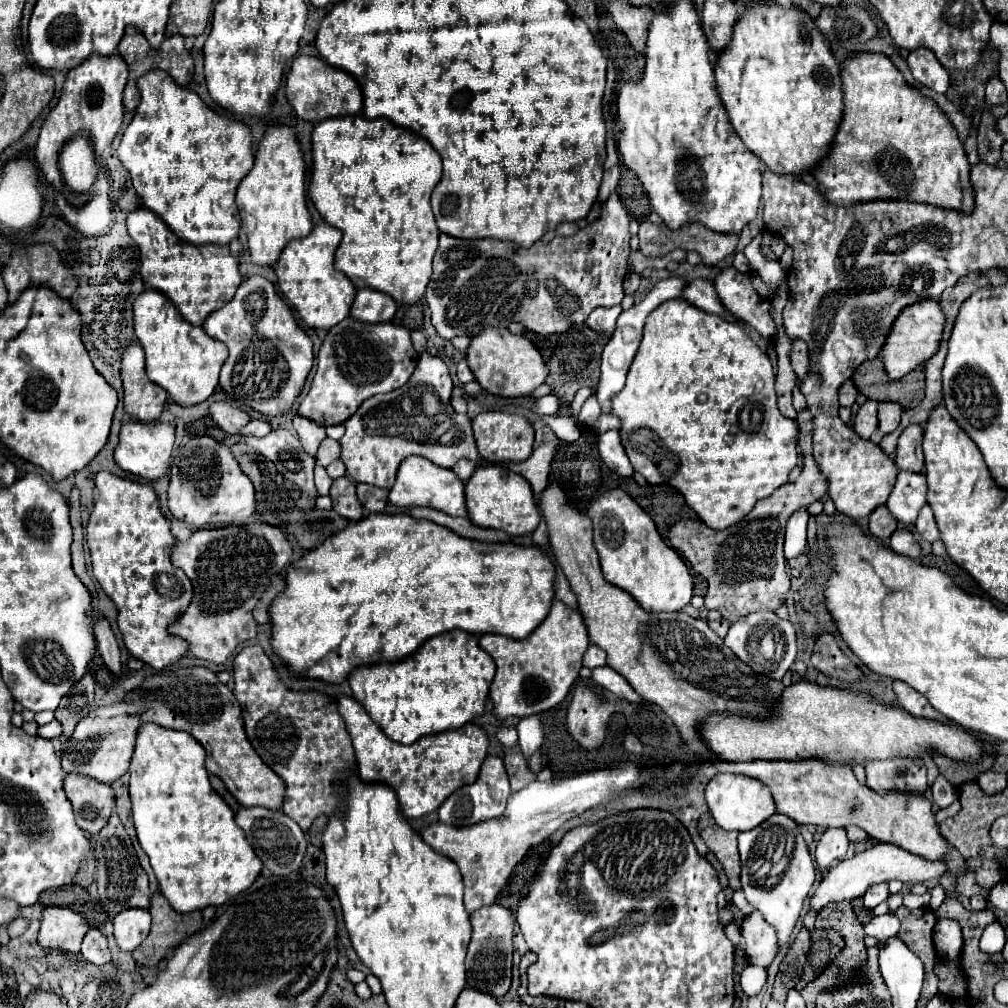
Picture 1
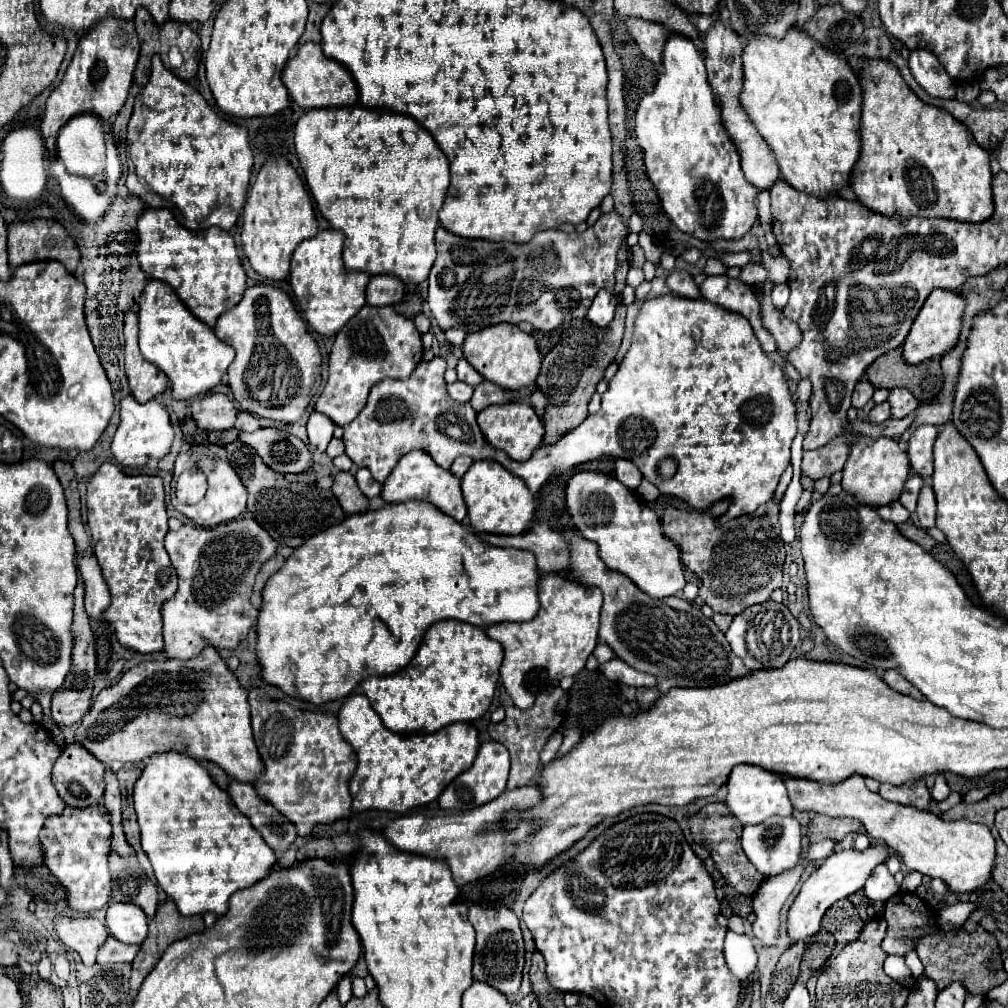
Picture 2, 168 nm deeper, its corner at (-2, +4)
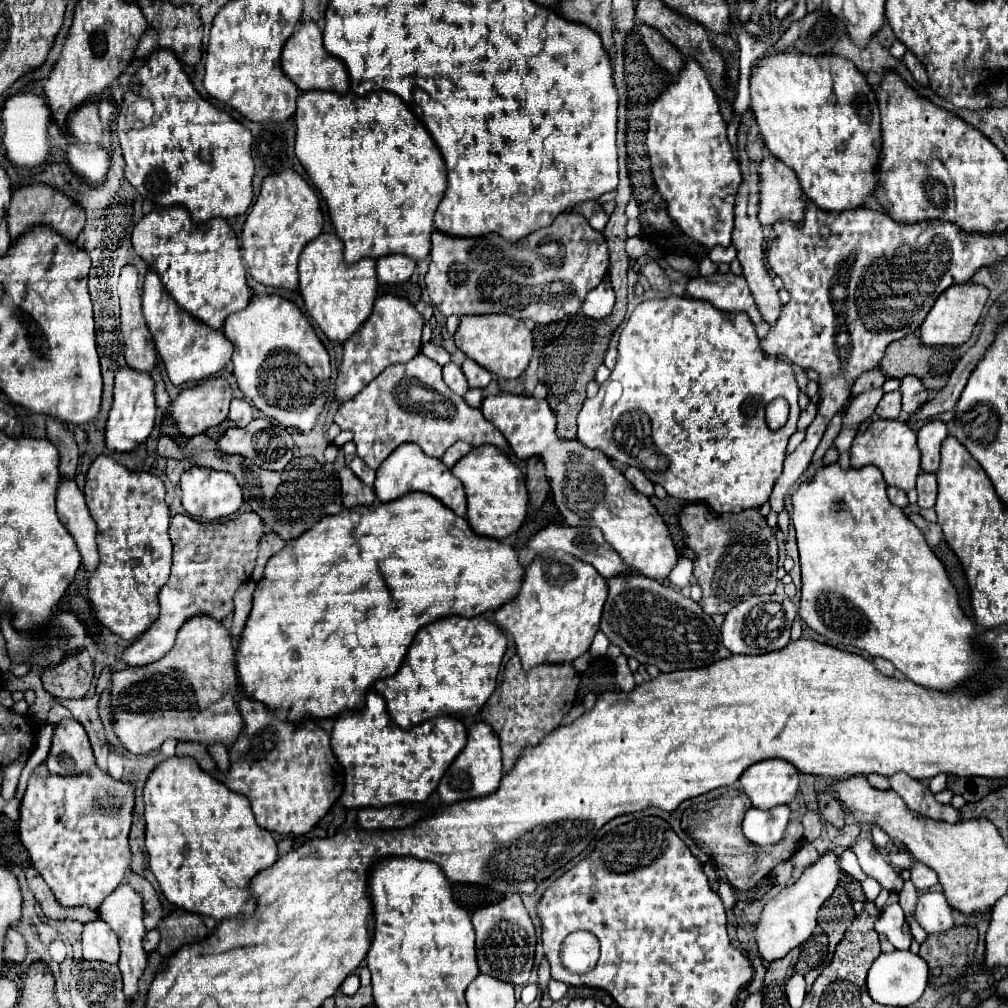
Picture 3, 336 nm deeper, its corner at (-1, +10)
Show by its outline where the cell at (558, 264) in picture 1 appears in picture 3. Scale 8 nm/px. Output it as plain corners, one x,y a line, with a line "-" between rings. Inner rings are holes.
560,213
550,227
538,229
518,243
508,243
500,235
484,237
448,237
440,231
432,233
430,267
426,273
426,287
432,303
442,315
488,315
508,313
516,319
534,319
538,325
560,321
566,315
580,311
586,293
592,291
608,271
606,239
600,231
594,231
588,221
578,213

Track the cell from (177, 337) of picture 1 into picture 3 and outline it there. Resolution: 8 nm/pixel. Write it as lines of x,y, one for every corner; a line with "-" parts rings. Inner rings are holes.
148,271
144,279
142,305
144,305
144,317
148,323
148,329
156,343
156,351
166,367
166,373
172,385
180,387
184,383
202,381
210,375
216,375
232,359
234,347
224,337
224,333
204,325
202,321
194,319
190,313
180,309
176,301
170,297
170,293
166,291
166,287
162,285
160,275
156,271

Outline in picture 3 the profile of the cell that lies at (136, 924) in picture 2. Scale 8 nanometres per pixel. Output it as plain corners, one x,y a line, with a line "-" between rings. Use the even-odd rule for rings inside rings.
122,883
120,889
116,889
116,893
110,893
110,897
100,905
100,917
112,927
112,931
118,935
120,939
120,947
122,947
122,955
118,961
122,979
124,979
124,995
126,995
126,1003
134,1001
138,995
138,981
144,973
144,965
146,965
146,951
142,947
142,939
146,933
146,927
142,923
142,897
128,885

